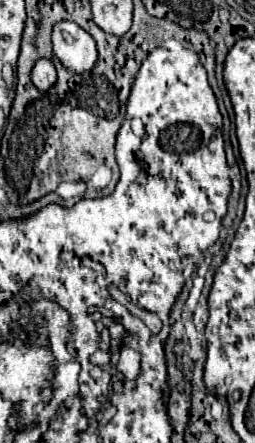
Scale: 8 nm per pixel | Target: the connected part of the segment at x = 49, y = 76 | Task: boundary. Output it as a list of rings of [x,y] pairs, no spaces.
[[[38,58],[32,68],[32,82],[40,92],[46,92],[56,82],[56,68],[48,58]]]

